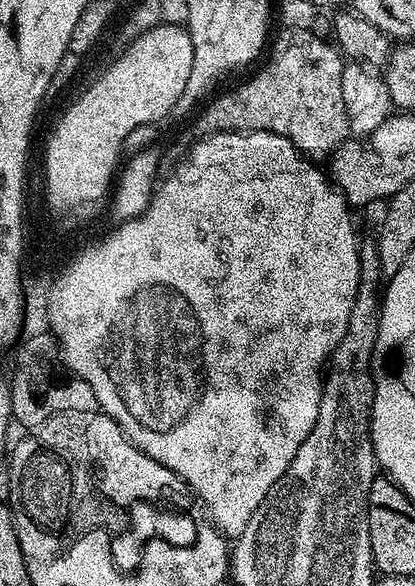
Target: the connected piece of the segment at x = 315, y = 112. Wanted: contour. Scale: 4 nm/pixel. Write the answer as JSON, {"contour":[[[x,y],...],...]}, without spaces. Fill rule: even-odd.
{"contour":[[[281,29],[278,32],[277,40],[275,40],[275,35],[268,48],[267,58],[256,68],[258,71],[246,83],[241,83],[238,87],[223,92],[222,95],[214,94],[204,104],[205,112],[201,116],[198,114],[192,120],[194,123],[190,127],[183,128],[174,137],[173,144],[169,148],[164,148],[158,163],[158,180],[171,177],[171,173],[178,163],[184,159],[190,147],[193,147],[198,141],[206,139],[208,135],[218,135],[224,131],[270,131],[287,137],[297,146],[298,151],[309,157],[328,156],[340,143],[344,143],[350,138],[347,109],[343,105],[343,69],[346,60],[343,58],[342,52],[332,42],[325,42],[315,37],[312,31]]]}

